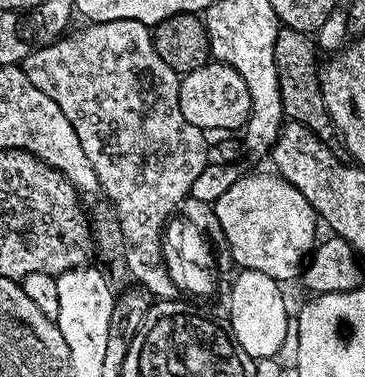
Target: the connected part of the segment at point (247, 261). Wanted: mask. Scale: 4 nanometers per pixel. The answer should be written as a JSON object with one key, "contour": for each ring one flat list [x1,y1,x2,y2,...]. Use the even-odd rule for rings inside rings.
{"contour":[[274,171,255,172,252,176,240,175,239,180,233,182,233,186,229,186,229,190,225,190,225,194,215,200,213,207,217,222,227,239,230,259,235,259,240,269,261,270,261,274,269,274,269,278,286,282,298,274,303,259,310,254,315,244,315,207,309,198,305,198,305,194,301,194,301,190,297,190]]}

